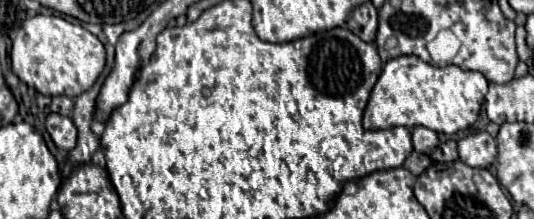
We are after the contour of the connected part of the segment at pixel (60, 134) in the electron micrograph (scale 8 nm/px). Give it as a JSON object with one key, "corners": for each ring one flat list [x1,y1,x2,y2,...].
{"corners":[[51,113,47,117,47,133,51,135,51,139,55,141,55,145,63,151,71,151,77,143,77,129,73,125,73,121,65,115,59,113]]}

